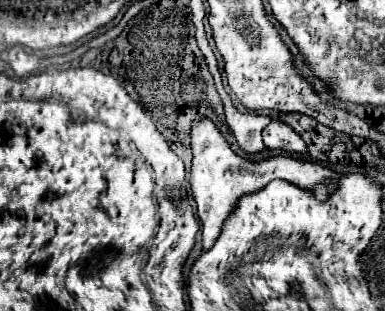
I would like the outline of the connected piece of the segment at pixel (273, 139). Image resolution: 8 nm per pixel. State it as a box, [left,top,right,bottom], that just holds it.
[264,119,306,153]

